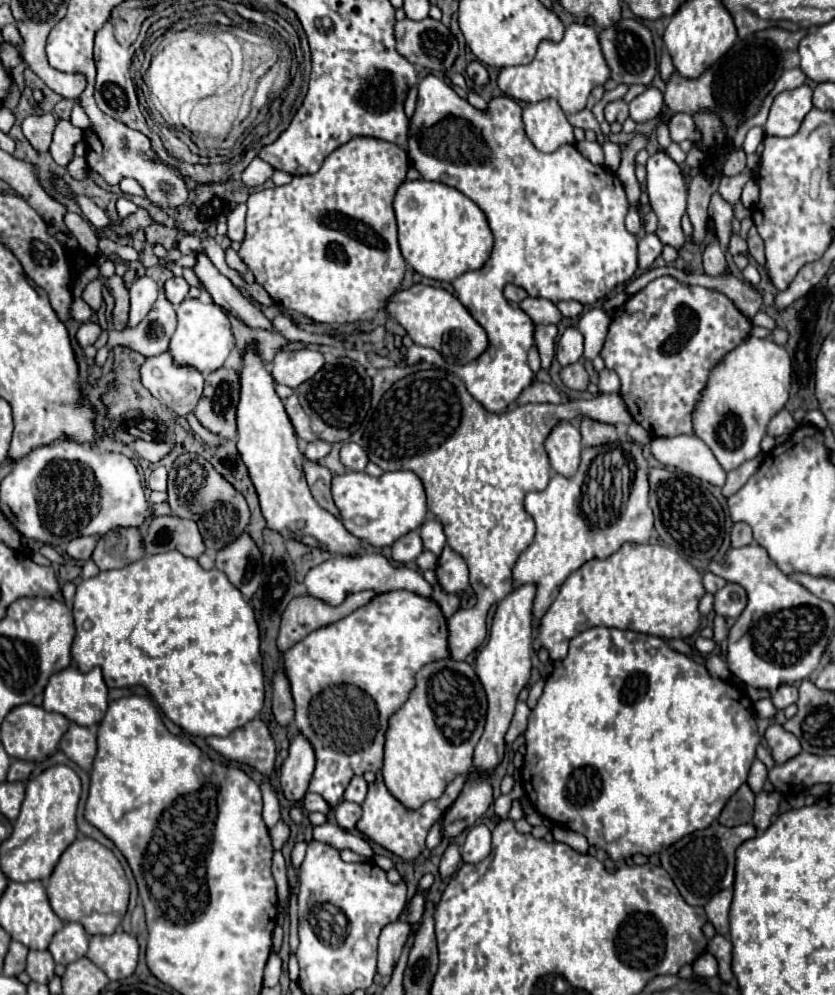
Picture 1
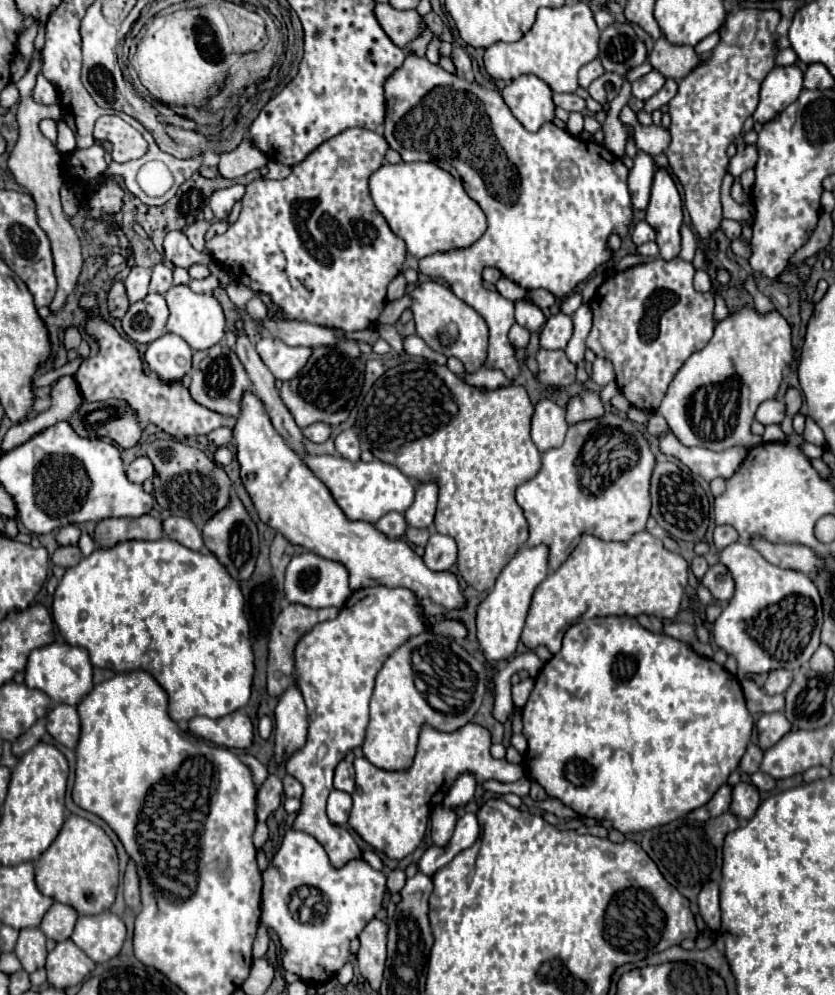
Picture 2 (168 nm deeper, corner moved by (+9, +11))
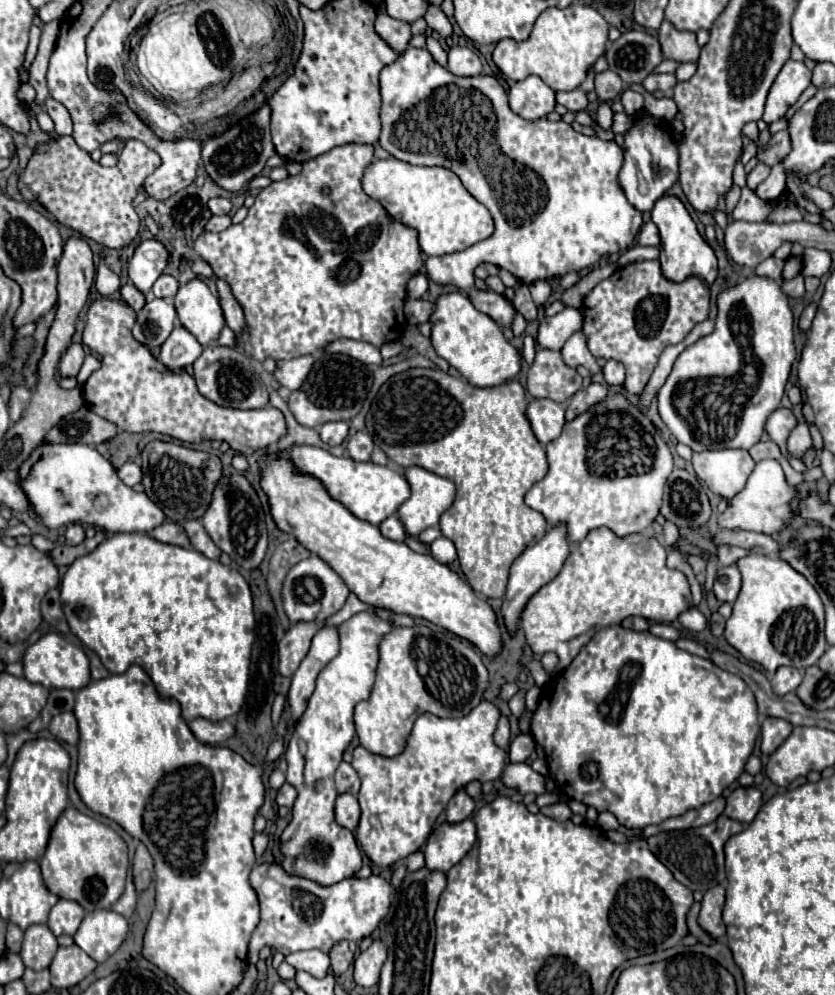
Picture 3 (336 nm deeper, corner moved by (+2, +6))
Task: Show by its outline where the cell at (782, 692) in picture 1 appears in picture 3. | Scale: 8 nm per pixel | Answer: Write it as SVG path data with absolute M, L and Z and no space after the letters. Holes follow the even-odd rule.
M782 666L782 668L776 670L776 674L772 678L772 690L774 690L774 694L784 696L788 692L794 692L800 686L800 682L802 682L802 672L800 670Z

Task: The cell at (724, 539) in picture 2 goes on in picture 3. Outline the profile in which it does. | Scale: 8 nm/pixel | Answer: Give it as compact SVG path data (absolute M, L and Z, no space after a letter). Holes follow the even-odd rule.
M720 546L720 548L718 548L718 558L720 558L720 564L722 564L722 566L734 564L736 560L740 560L740 558L746 556L746 554L748 554L748 550L738 548L738 546Z

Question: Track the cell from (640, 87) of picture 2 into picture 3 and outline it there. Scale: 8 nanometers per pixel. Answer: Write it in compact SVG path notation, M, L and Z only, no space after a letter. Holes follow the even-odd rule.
M650 74L644 82L642 82L642 88L646 92L656 92L656 90L662 90L662 92L668 92L676 86L676 76L674 74Z

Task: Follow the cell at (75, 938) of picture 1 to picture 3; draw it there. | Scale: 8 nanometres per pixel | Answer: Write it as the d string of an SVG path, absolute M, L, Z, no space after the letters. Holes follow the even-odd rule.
M58 900L58 904L50 910L48 928L54 936L72 936L76 934L80 922L84 918L84 908L74 900Z

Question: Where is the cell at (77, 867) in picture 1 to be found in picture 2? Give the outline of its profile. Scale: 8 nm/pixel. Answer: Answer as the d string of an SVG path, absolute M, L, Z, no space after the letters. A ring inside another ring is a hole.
M69 815L47 851L35 861L35 881L41 893L73 907L79 915L93 915L109 909L115 901L119 877L119 859L113 841L107 833L79 817Z

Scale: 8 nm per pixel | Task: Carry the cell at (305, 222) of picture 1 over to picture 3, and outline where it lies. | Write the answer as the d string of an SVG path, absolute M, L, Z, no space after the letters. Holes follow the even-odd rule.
M344 144L344 146L336 146L330 152L316 156L308 162L302 164L302 172L298 176L288 176L286 180L280 182L272 182L268 188L260 190L260 194L256 196L254 206L248 210L248 216L244 222L226 228L224 232L212 234L212 232L202 232L194 244L194 250L212 266L214 274L218 278L224 278L230 288L234 298L240 302L244 316L246 316L246 334L238 336L238 346L242 346L244 354L264 362L264 358L274 358L274 360L290 360L296 356L304 356L304 354L312 354L316 350L322 350L328 342L336 340L336 338L352 338L352 340L362 340L368 344L374 344L376 348L380 348L386 342L398 340L404 332L406 326L404 324L404 300L406 300L406 284L408 280L420 272L422 268L422 258L420 258L420 248L418 248L418 234L412 228L402 226L400 222L392 220L390 214L376 202L372 200L368 194L364 194L362 190L362 178L364 178L364 170L374 162L374 146L372 144Z

